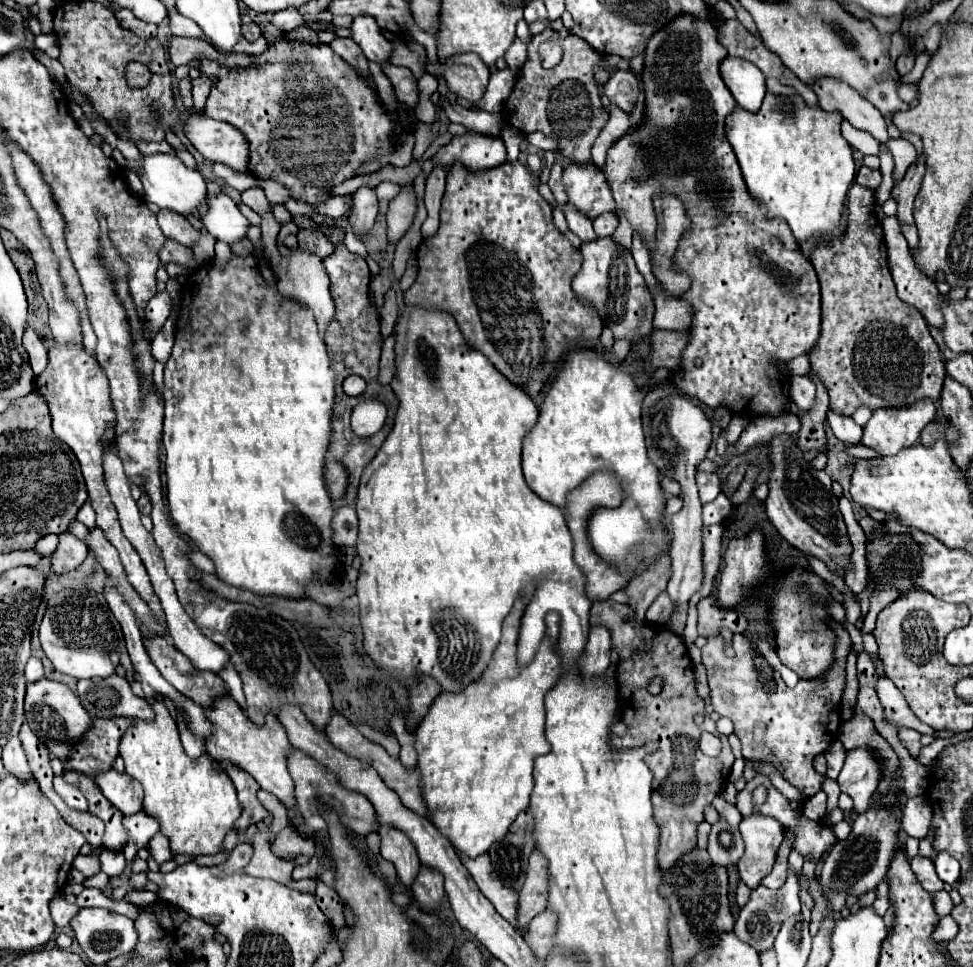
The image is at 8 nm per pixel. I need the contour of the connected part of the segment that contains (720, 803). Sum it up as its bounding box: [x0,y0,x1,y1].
[712,796,742,826]

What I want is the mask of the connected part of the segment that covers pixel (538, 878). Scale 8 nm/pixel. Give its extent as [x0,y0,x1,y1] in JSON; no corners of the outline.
[518,851,548,929]

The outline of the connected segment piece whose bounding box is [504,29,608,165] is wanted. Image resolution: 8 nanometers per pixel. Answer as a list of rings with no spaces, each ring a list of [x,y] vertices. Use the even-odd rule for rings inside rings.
[[[546,29],[534,35],[532,43],[528,45],[528,61],[524,63],[520,77],[514,85],[514,91],[506,101],[504,117],[516,129],[540,131],[546,137],[554,139],[558,143],[556,155],[562,157],[562,161],[578,163],[578,165],[592,163],[590,149],[608,121],[608,113],[600,103],[600,93],[594,79],[594,69],[596,65],[600,65],[600,61],[602,55],[576,35],[568,35],[566,39],[560,39],[560,35],[554,29]],[[544,41],[556,41],[564,49],[560,63],[552,69],[542,67],[538,49]]]

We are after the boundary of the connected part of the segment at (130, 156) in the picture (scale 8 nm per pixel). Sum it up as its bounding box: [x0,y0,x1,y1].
[108,124,141,161]

